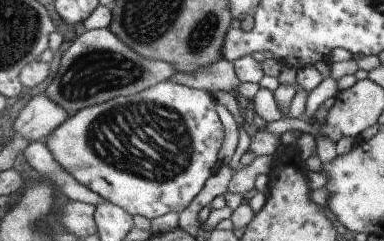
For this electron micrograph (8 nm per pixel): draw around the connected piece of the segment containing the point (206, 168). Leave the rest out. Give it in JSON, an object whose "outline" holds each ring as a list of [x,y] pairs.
{"outline":[[[169,80],[145,90],[145,93],[119,97],[71,115],[46,144],[56,161],[81,184],[125,208],[131,215],[143,215],[151,220],[171,211],[183,213],[197,199],[197,193],[213,175],[213,165],[215,171],[221,168],[219,149],[223,139],[223,125],[215,113],[213,97],[202,89]]]}

